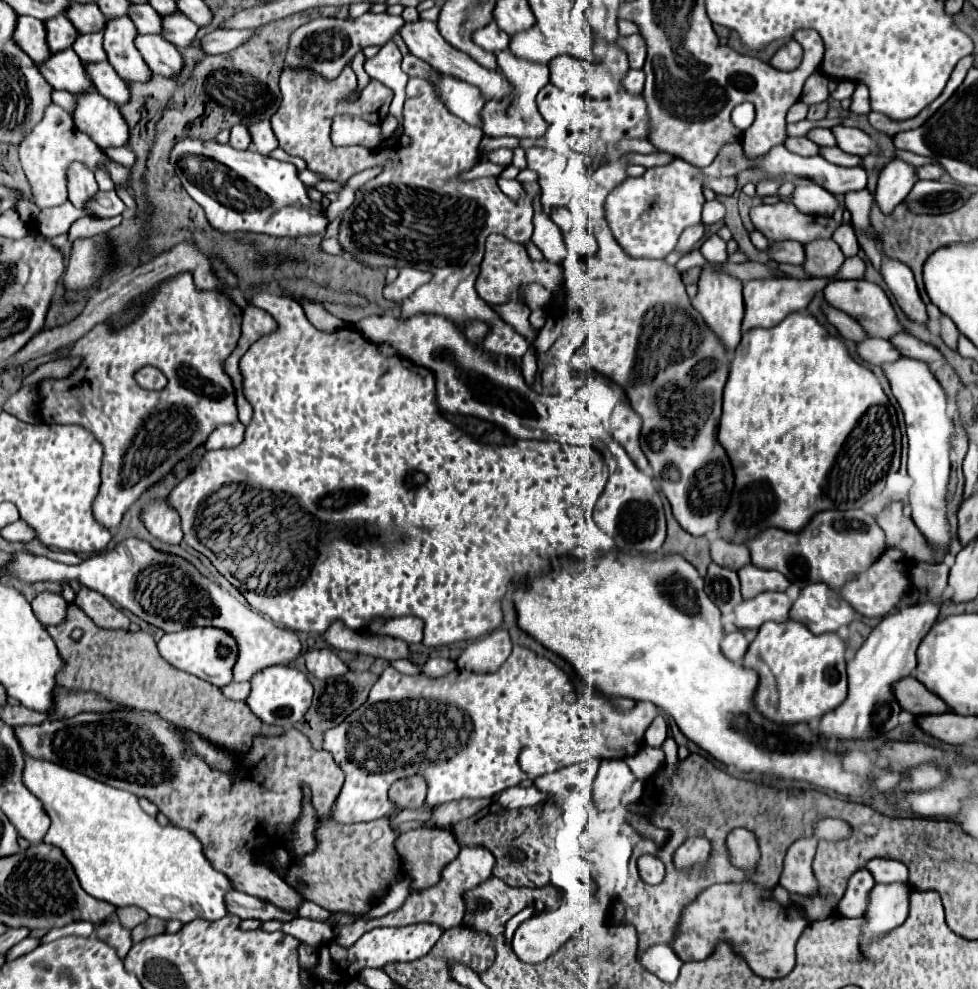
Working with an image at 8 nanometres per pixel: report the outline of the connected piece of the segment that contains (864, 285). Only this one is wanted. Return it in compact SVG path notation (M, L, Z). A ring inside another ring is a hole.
M856 279L856 281L830 281L824 287L824 299L832 307L836 307L836 309L848 313L850 317L854 317L872 337L892 339L894 335L906 331L904 325L896 319L896 311L892 307L890 299L886 297L886 293L878 285L868 283L866 279Z

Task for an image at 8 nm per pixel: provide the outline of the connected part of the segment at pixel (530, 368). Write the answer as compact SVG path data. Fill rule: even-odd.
M530 347L530 351L522 357L522 377L524 381L532 387L534 385L534 379L536 379L536 353L534 353L534 347Z

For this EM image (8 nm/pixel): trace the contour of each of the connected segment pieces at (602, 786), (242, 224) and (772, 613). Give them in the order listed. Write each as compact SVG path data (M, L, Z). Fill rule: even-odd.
M608 759L600 763L598 777L594 781L594 805L598 809L612 809L622 801L622 795L632 787L636 775L622 759Z
M192 137L176 143L170 161L178 165L176 173L184 189L202 205L214 229L224 233L252 231L276 237L300 237L320 235L328 227L326 209L308 197L306 185L300 181L298 169L292 163L276 161L252 149L238 151L230 145Z
M764 591L736 605L734 625L738 629L758 629L766 621L786 621L792 601L786 593Z

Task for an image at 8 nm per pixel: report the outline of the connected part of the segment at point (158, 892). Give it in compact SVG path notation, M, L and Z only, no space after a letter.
M26 757L24 785L32 793L36 793L52 819L44 843L52 843L62 849L66 859L72 863L80 885L92 897L108 901L116 907L136 905L142 907L148 915L160 919L178 919L182 923L194 919L214 921L226 915L224 895L232 891L232 883L228 881L228 877L212 867L202 851L202 843L190 831L174 825L160 825L138 805L136 795L110 787L96 779L88 779L86 775L64 769L56 763L36 761L34 757Z

